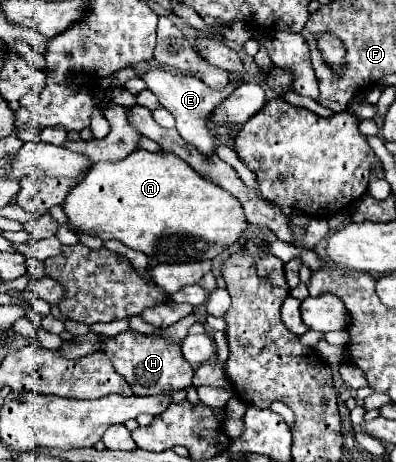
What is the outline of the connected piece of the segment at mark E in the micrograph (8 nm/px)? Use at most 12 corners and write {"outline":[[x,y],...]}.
{"outline":[[132,64],[202,154],[214,150],[206,116],[236,84],[212,90],[198,78]]}

